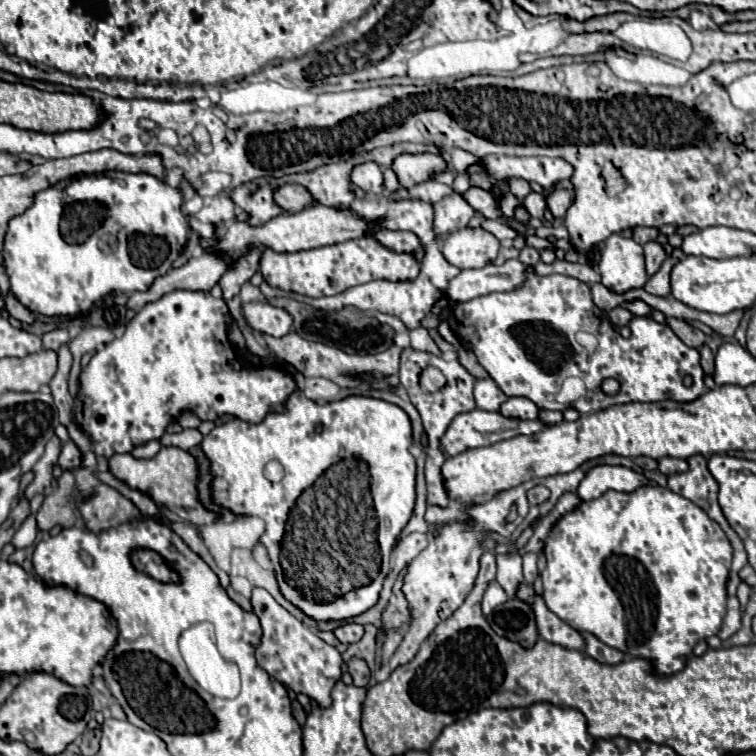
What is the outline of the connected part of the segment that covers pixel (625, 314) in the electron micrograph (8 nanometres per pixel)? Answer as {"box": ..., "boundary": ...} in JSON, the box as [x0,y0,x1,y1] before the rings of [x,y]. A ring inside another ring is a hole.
{"box":[608,306,636,328],"boundary":[[[616,306],[616,308],[614,308],[614,310],[610,310],[608,314],[610,314],[610,322],[612,322],[616,328],[628,326],[628,324],[630,324],[630,320],[632,320],[632,318],[636,318],[630,310],[626,310],[626,308],[622,308],[622,306]]]}

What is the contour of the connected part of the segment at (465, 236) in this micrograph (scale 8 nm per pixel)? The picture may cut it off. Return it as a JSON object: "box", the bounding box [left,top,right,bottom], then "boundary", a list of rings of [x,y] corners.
{"box":[442,226,500,270],"boundary":[[[478,226],[452,232],[444,240],[442,254],[450,264],[464,270],[464,268],[482,268],[494,262],[498,248],[500,242],[496,240],[496,236]]]}

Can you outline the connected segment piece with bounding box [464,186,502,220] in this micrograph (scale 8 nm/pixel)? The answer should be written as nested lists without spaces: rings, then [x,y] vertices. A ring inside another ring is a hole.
[[[470,186],[470,190],[464,194],[464,198],[466,198],[466,202],[468,202],[476,212],[484,214],[486,218],[498,220],[500,214],[502,214],[500,208],[498,208],[496,198],[494,198],[490,192],[486,192],[486,190],[478,188],[478,186]]]

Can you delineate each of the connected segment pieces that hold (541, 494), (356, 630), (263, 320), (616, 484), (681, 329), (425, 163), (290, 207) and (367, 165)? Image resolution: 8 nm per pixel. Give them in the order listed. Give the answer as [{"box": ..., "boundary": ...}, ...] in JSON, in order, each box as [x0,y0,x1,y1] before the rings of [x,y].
[{"box":[528,484,550,506],"boundary":[[[538,484],[538,486],[534,486],[534,488],[528,490],[528,502],[530,502],[532,506],[546,502],[548,496],[550,496],[550,490],[548,490],[546,486],[542,486],[542,484]]]},{"box":[334,622,364,644],"boundary":[[[348,622],[348,624],[338,626],[338,628],[334,630],[334,636],[336,636],[340,642],[344,642],[344,644],[354,644],[354,642],[358,642],[358,640],[362,638],[362,634],[364,634],[364,628],[362,628],[360,624],[356,624],[356,622]]]},{"box":[242,302,292,338],"boundary":[[[268,302],[242,304],[242,312],[244,312],[248,326],[262,334],[280,338],[282,334],[288,334],[292,328],[290,314],[286,314],[286,310],[282,310],[282,308],[270,306]]]},{"box":[576,466,648,500],"boundary":[[[594,466],[592,470],[588,470],[588,474],[584,476],[584,480],[578,484],[576,496],[580,500],[594,500],[598,498],[598,494],[606,492],[606,490],[620,490],[620,492],[630,492],[636,490],[638,486],[648,484],[646,476],[626,468],[626,466]]]},{"box":[666,318,704,348],"boundary":[[[666,318],[666,326],[686,344],[692,348],[700,348],[704,344],[704,334],[696,328],[692,328],[688,322],[678,320],[678,318]]]},{"box":[392,154,448,188],"boundary":[[[400,154],[392,162],[392,170],[396,172],[400,184],[404,188],[412,188],[420,182],[430,180],[434,174],[444,172],[448,162],[442,154]]]},{"box":[274,184,314,212],"boundary":[[[284,184],[274,190],[274,202],[286,212],[300,212],[314,204],[312,194],[300,184]]]},{"box":[350,162,384,194],"boundary":[[[362,162],[350,170],[350,180],[368,194],[380,194],[384,190],[382,172],[376,162]]]}]

